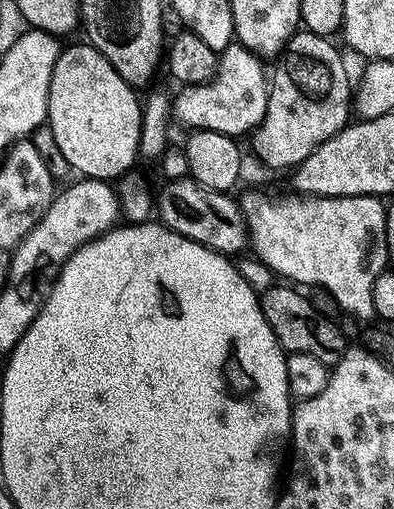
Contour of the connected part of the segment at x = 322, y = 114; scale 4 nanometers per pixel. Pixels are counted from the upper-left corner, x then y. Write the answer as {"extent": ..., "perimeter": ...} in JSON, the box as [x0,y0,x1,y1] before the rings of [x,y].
{"extent":[253,32,352,170],"perimeter":[[[296,32],[286,42],[281,54],[277,55],[278,62],[272,66],[272,73],[268,78],[270,91],[268,104],[262,117],[262,123],[253,131],[254,154],[270,170],[286,170],[298,166],[324,140],[336,136],[352,118],[352,78],[346,75],[346,66],[342,63],[342,54],[333,46],[329,37],[309,32]]]}

